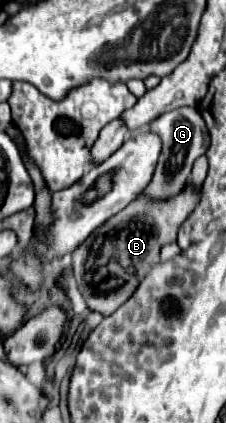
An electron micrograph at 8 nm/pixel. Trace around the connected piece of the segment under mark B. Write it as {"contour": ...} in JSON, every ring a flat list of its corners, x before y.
{"contour":[[189,186,179,196,163,202,139,196,123,212,99,226,73,254,73,274,89,308,105,316,113,314,115,308,135,292,139,280,155,264,159,248,177,240,177,228,191,214,197,202,199,194]]}

